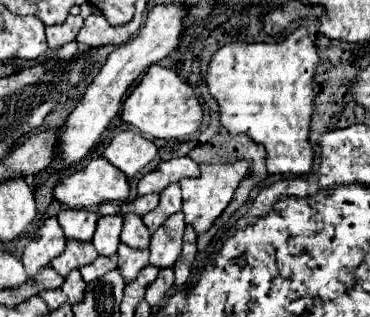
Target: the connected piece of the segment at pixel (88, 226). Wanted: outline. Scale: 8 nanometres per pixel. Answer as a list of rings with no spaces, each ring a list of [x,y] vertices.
[[[61,210],[57,214],[59,224],[69,240],[79,240],[79,242],[89,242],[93,238],[99,214],[93,210]]]

